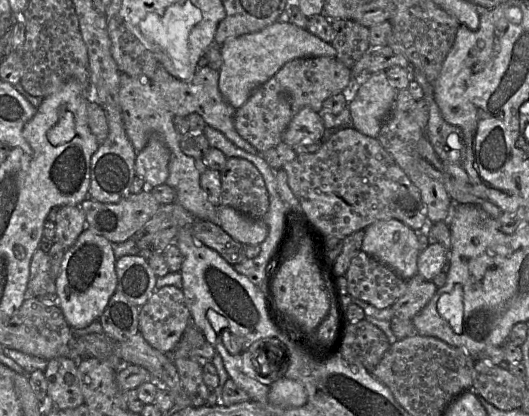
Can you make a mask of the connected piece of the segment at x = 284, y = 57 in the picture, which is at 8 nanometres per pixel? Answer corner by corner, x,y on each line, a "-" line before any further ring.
275,22
263,30
226,40
221,45
223,64
219,70
219,90
231,106
241,107
252,92
287,62
305,57
335,57
336,51
306,29
291,23

